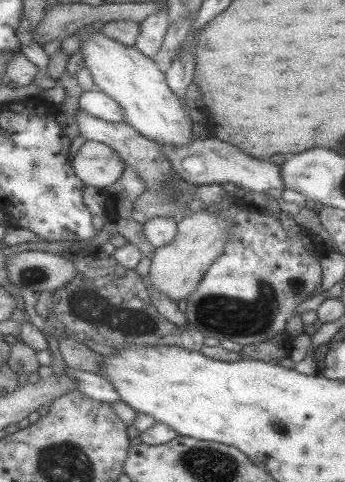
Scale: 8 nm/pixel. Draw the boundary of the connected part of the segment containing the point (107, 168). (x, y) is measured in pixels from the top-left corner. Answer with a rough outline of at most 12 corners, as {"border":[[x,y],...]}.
{"border":[[90,139],[71,162],[76,177],[114,186],[127,166],[112,146]]}

